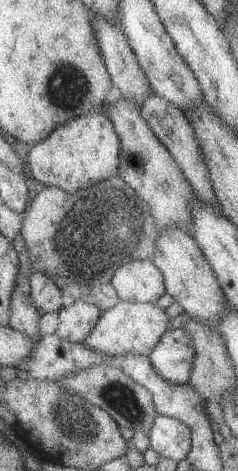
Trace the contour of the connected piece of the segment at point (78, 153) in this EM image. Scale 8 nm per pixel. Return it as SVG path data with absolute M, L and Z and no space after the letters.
M98 110L88 112L56 126L46 139L39 141L29 149L27 163L33 179L39 184L54 186L62 191L72 193L117 174L119 151L119 139L113 130L110 120Z

